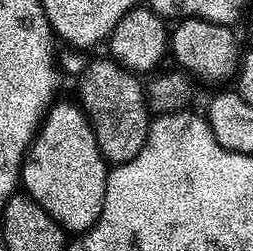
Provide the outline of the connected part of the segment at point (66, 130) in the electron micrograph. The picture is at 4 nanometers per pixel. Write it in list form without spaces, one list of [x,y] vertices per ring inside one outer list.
[[[61,100],[48,108],[23,157],[21,184],[26,195],[33,197],[68,233],[82,234],[99,221],[107,193],[109,164],[103,159],[86,112],[78,103]]]

